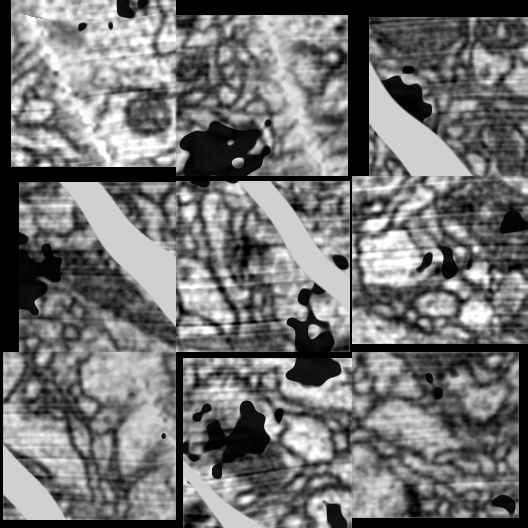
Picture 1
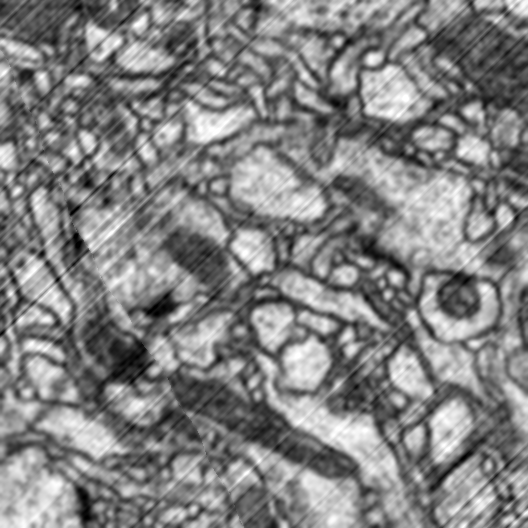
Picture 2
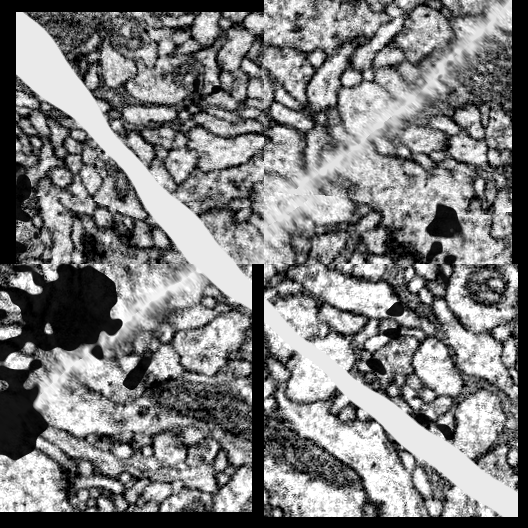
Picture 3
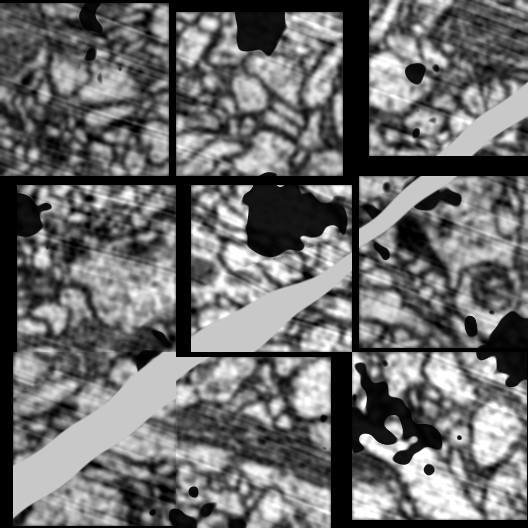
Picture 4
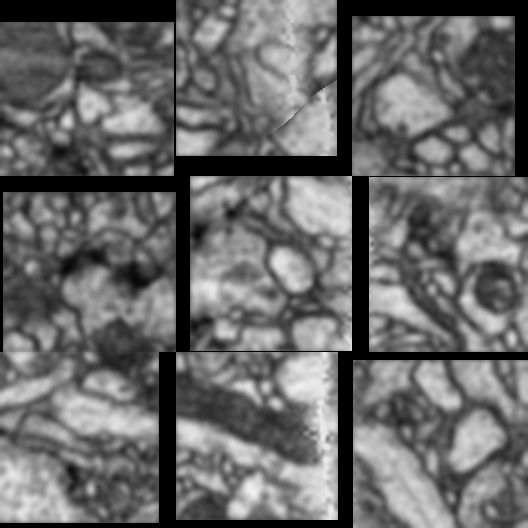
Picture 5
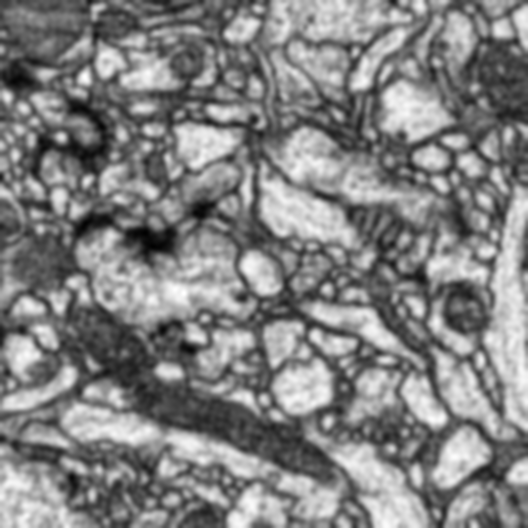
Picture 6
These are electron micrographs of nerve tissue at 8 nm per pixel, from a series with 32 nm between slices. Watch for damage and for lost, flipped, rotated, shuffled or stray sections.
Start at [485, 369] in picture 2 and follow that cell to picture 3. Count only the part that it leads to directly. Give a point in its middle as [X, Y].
[510, 353]

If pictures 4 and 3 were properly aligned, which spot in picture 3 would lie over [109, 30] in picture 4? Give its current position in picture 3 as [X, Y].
[155, 32]

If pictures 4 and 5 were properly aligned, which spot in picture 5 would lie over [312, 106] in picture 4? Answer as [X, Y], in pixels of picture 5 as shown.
[319, 82]

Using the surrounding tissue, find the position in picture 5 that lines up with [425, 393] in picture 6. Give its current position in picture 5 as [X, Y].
[440, 377]

